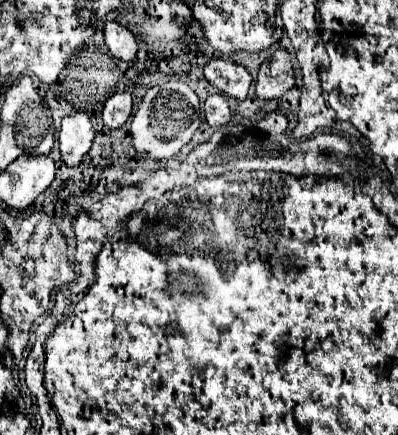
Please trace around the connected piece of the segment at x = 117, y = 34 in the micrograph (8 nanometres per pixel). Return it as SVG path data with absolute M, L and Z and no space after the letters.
M108 22L104 28L104 40L106 40L108 50L116 58L120 58L124 62L130 62L136 58L138 44L136 44L134 34L126 26L120 26L116 22Z

